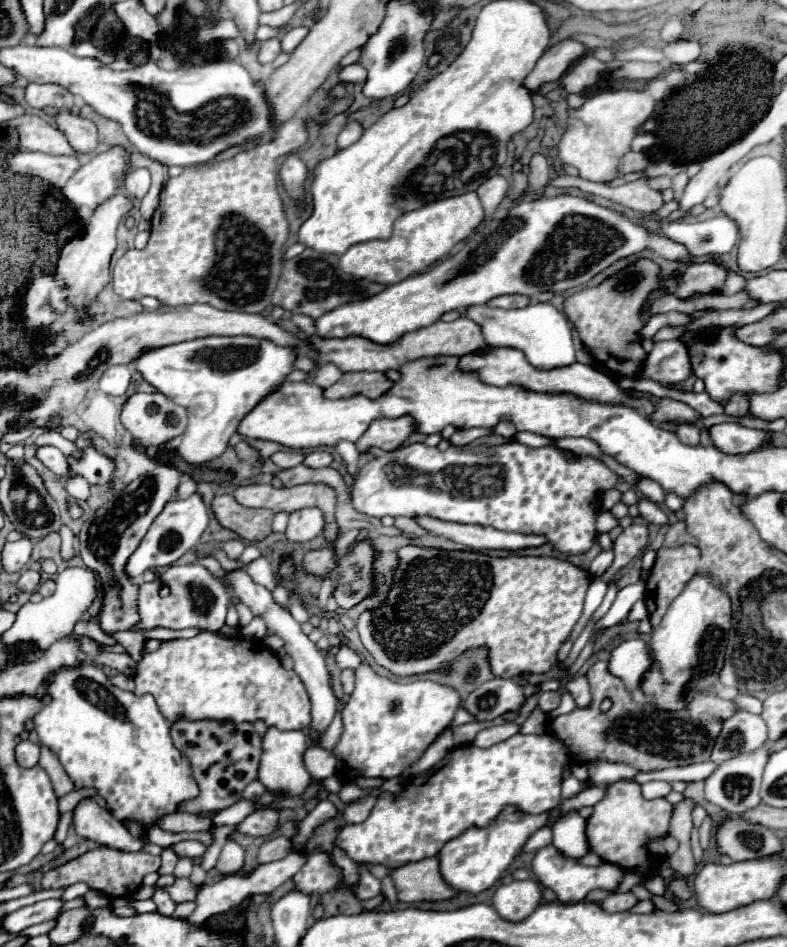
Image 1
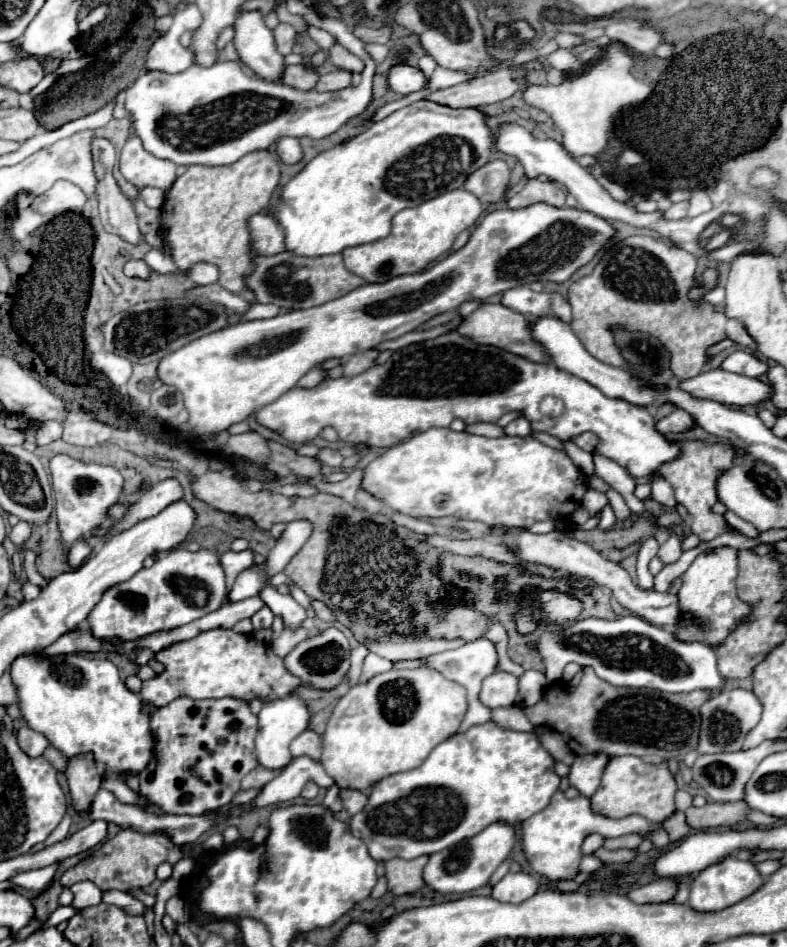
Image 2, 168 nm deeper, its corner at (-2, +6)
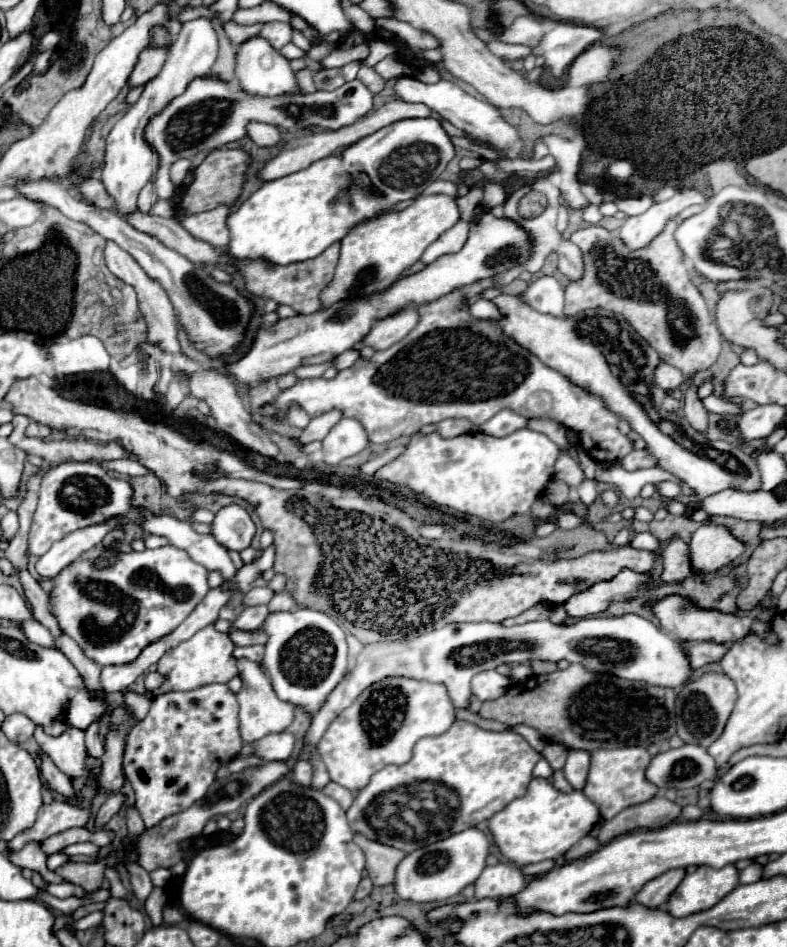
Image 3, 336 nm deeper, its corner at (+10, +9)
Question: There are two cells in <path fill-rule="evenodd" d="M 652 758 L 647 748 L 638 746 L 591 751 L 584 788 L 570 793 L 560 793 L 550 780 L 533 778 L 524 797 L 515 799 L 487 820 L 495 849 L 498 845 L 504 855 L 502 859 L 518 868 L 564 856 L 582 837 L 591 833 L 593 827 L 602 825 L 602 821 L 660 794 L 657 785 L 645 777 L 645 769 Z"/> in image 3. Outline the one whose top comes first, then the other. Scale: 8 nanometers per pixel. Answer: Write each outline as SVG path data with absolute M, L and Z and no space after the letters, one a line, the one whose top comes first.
M623 747L616 749L596 749L591 751L588 778L583 788L585 797L598 806L602 821L616 817L629 806L650 801L660 794L657 785L645 777L645 769L653 756L644 747Z
M533 778L524 797L509 803L487 822L495 849L498 845L504 855L502 859L521 868L564 856L582 837L591 833L593 827L602 825L602 818L598 806L584 796L583 790L560 793L550 780Z

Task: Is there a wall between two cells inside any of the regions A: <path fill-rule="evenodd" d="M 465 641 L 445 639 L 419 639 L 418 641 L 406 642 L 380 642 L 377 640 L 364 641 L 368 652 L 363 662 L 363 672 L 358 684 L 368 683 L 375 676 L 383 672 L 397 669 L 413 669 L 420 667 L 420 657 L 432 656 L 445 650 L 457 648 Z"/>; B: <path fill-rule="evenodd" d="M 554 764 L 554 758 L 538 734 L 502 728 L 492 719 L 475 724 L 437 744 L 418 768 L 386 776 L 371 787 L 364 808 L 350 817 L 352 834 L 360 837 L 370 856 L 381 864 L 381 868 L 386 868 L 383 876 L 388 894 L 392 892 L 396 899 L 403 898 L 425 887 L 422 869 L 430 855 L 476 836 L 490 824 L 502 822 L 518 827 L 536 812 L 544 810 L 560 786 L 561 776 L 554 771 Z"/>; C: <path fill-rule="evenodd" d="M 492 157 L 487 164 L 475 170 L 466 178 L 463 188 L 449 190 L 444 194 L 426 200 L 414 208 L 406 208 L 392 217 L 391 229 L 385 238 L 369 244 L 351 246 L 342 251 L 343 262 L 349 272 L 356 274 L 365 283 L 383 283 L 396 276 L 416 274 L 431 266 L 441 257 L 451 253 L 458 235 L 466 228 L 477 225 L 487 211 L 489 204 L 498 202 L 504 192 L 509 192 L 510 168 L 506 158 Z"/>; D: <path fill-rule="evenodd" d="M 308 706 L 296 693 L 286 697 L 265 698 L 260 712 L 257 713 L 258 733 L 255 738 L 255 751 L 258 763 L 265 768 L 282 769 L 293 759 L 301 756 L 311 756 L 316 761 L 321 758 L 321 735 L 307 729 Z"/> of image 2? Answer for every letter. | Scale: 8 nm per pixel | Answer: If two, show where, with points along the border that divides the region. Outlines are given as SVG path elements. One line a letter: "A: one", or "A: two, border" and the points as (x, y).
A: two, border (368, 652), (370, 651), (389, 658), (396, 667)
B: two, border (429, 856), (423, 854), (409, 859), (392, 856), (385, 859), (381, 864)
C: two, border (463, 186), (473, 193), (486, 208)
D: two, border (306, 729), (289, 744), (289, 753), (293, 758)

